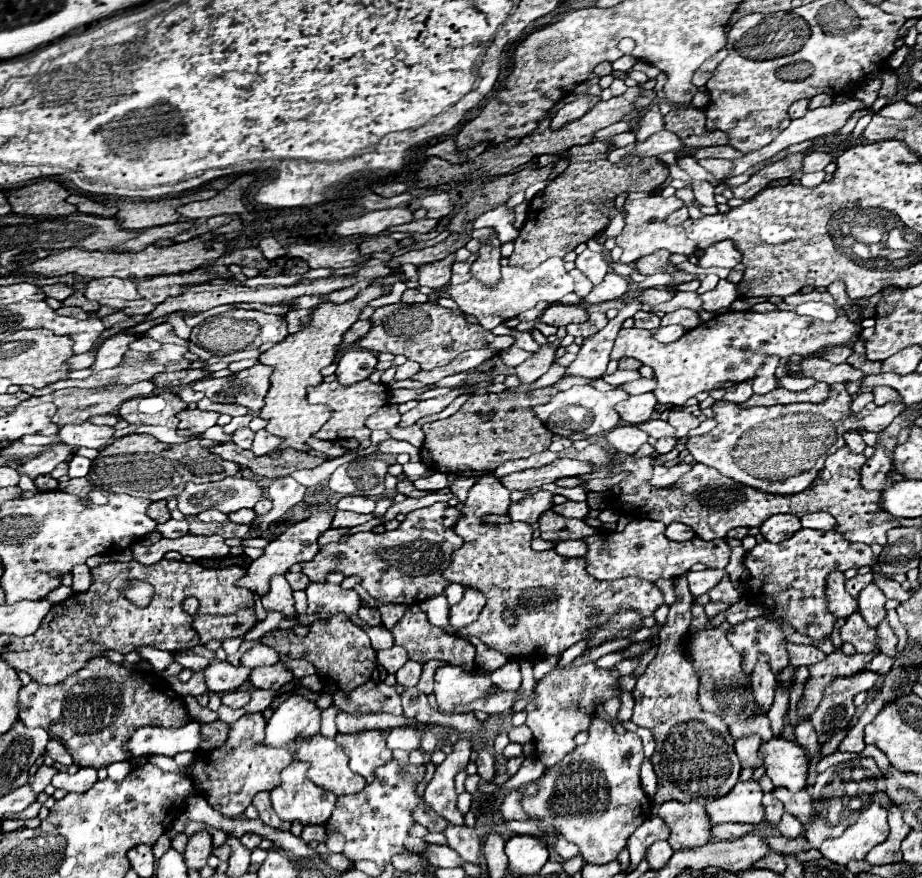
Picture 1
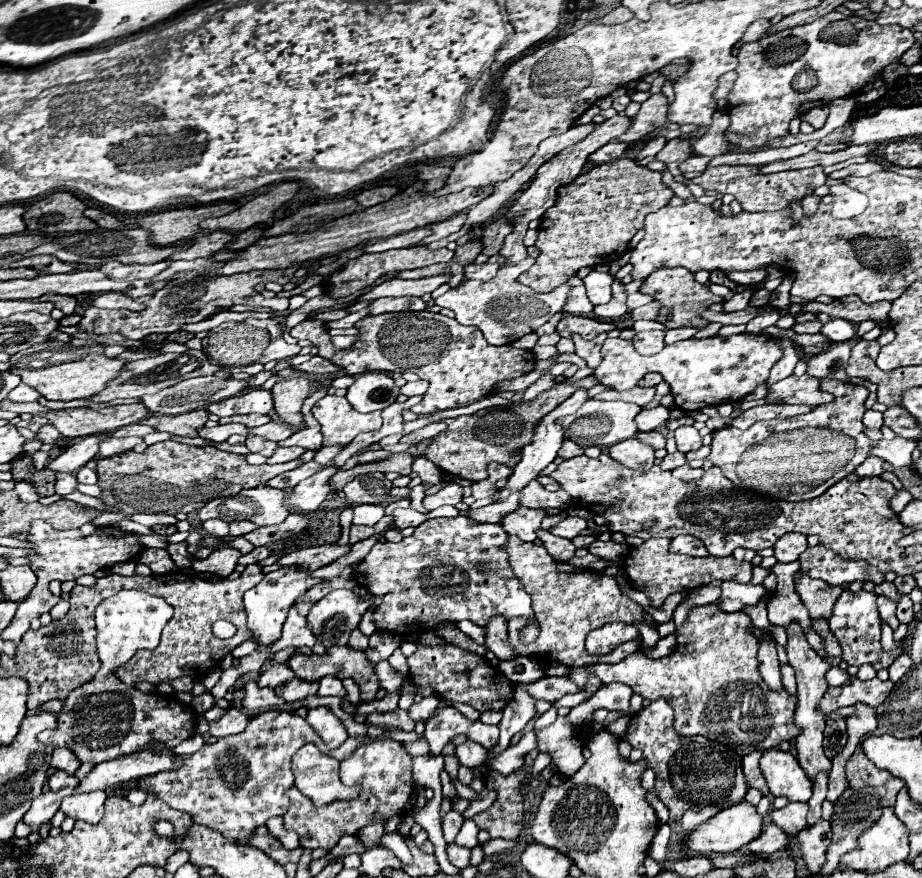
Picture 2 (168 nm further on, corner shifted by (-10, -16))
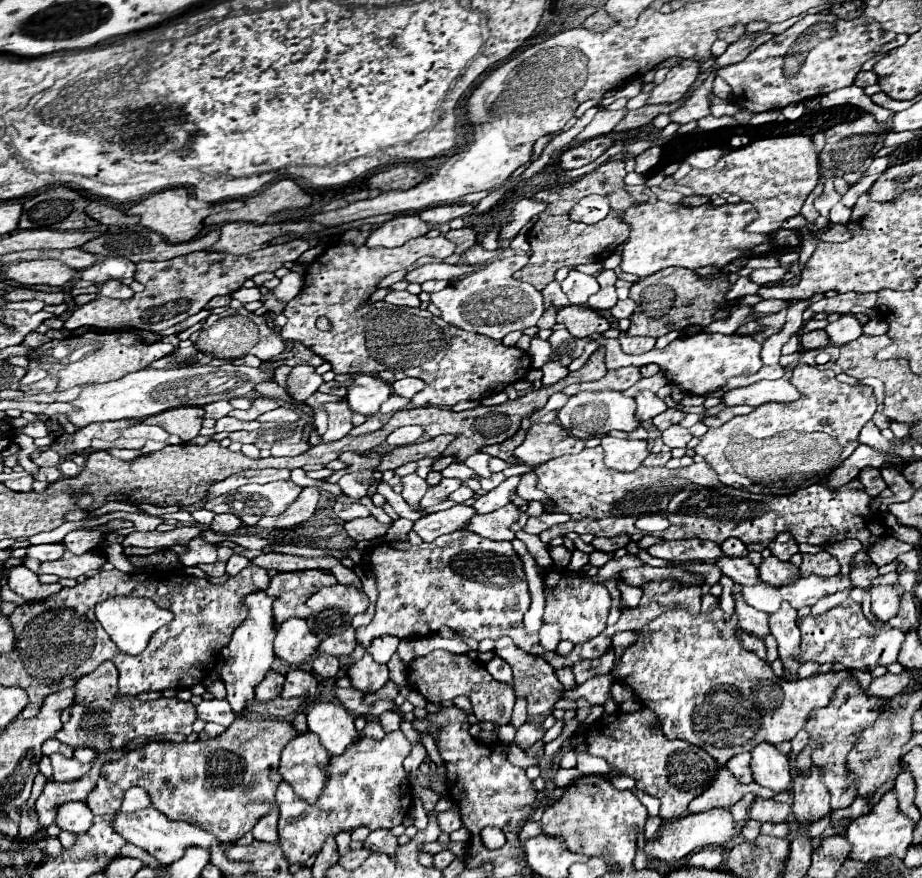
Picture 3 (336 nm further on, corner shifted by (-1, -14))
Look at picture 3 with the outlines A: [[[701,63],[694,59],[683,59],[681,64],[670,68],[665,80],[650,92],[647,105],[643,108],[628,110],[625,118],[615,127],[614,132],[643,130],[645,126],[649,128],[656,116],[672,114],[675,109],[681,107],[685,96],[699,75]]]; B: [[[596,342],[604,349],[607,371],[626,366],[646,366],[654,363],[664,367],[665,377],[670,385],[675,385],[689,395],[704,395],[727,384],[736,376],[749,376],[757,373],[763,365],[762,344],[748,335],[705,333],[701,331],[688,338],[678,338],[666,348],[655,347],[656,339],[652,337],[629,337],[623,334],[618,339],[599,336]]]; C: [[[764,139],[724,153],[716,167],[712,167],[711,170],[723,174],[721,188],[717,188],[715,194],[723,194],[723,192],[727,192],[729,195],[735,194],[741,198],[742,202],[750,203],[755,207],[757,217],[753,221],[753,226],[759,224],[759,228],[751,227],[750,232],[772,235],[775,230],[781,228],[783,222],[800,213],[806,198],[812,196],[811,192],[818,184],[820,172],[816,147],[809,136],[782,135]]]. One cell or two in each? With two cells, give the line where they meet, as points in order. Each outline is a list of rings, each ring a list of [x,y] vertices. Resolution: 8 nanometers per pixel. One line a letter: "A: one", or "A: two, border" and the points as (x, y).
A: two, border (684, 97), (682, 96), (669, 103), (647, 104)
B: two, border (618, 338), (619, 345), (630, 354), (642, 353), (654, 347)
C: one

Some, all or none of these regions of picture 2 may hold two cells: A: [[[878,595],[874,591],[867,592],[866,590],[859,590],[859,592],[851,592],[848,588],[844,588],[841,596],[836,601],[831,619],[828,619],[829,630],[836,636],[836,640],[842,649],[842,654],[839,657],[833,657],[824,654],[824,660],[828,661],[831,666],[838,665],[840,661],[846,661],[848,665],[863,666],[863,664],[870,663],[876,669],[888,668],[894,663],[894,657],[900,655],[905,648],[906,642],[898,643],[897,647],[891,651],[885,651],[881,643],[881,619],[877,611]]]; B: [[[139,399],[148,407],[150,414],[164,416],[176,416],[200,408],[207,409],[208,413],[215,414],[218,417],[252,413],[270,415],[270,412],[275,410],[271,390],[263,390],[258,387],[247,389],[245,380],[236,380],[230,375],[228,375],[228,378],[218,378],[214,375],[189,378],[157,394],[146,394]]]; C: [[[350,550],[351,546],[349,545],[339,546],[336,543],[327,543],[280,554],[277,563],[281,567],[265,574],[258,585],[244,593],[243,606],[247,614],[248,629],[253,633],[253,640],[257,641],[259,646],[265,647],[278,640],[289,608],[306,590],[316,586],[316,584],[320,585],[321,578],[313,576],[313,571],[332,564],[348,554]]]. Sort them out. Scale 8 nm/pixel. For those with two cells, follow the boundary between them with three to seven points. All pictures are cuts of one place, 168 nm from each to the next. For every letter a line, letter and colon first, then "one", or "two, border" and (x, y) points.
A: one
B: two, border (246, 389), (235, 395), (215, 401), (207, 408)
C: two, border (281, 567), (283, 565), (295, 564), (312, 571)

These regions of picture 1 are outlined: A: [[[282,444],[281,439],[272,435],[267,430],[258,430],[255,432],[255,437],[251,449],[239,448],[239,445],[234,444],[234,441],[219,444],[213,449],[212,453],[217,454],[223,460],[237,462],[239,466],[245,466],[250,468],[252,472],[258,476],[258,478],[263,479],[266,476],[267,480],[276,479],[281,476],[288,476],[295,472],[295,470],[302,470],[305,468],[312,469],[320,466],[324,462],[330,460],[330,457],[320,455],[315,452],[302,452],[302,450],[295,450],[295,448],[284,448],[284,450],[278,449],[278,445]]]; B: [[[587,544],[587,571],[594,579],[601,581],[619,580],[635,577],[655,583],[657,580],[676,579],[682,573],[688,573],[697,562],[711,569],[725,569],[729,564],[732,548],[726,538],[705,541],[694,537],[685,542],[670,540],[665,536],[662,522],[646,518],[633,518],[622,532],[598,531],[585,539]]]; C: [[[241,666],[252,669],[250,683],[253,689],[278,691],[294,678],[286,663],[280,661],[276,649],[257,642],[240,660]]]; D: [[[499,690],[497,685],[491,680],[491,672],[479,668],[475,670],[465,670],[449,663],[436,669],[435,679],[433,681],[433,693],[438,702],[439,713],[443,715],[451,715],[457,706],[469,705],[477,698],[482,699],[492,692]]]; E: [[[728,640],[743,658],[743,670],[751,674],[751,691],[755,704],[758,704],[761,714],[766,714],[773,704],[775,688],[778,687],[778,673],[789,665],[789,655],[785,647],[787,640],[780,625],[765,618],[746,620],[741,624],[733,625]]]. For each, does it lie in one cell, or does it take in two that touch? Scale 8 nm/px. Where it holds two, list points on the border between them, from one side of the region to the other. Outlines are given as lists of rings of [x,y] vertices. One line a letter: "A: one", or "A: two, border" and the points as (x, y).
A: two, border (251, 448), (257, 455), (277, 449)
B: one
C: two, border (279, 661), (269, 665), (259, 665), (252, 669)
D: one
E: two, border (751, 673), (756, 661), (764, 654), (768, 659), (770, 668), (777, 674)

